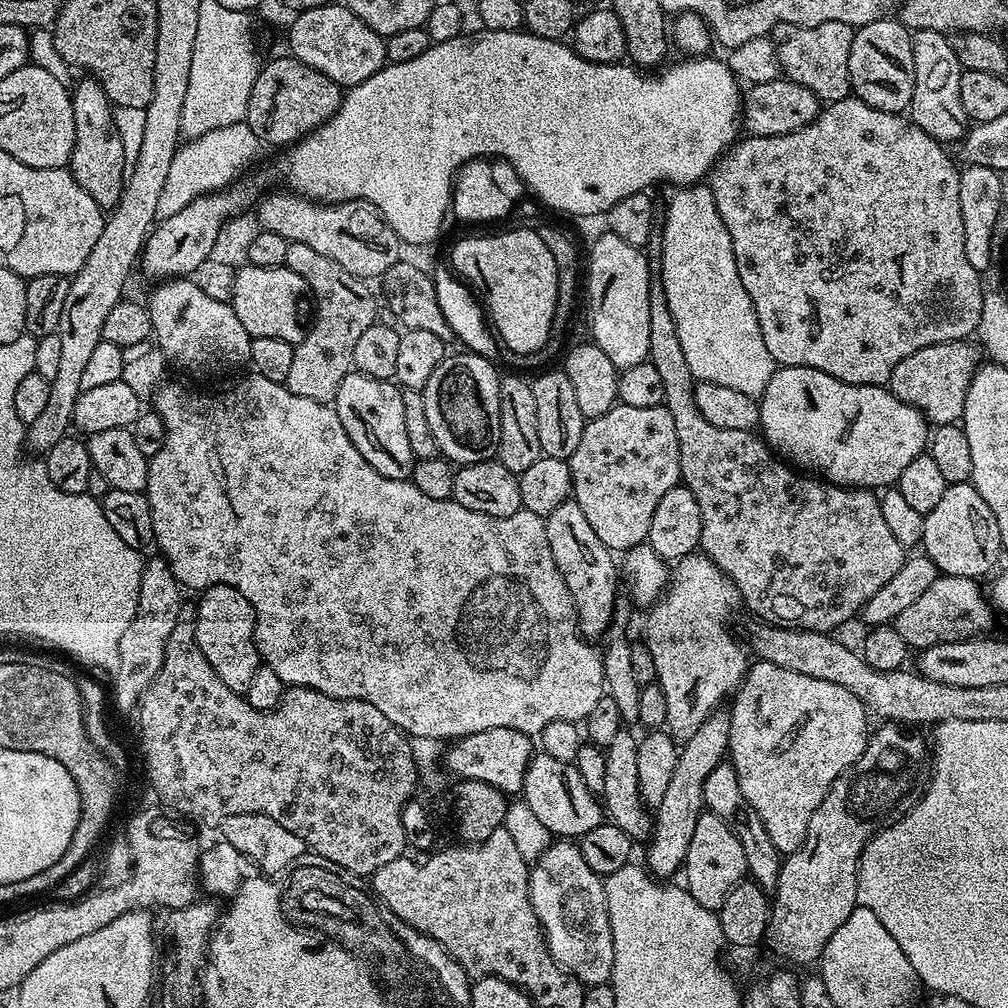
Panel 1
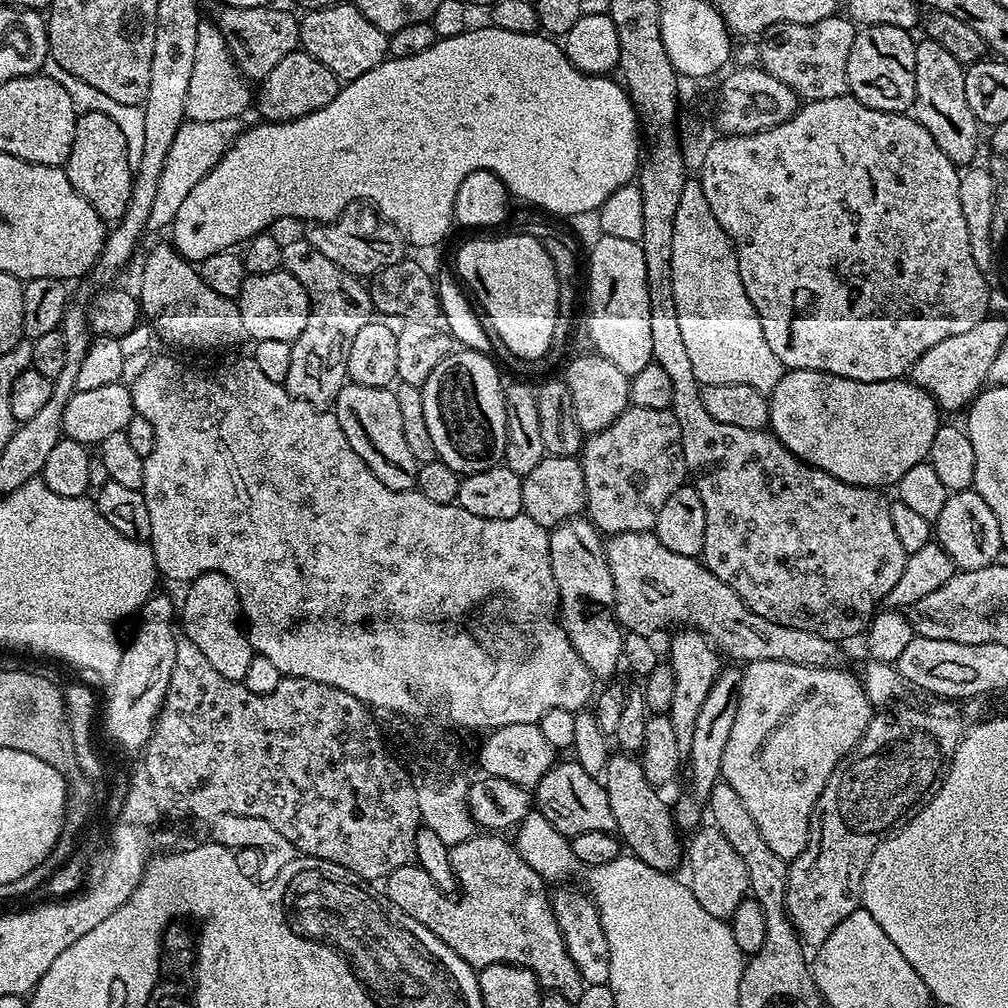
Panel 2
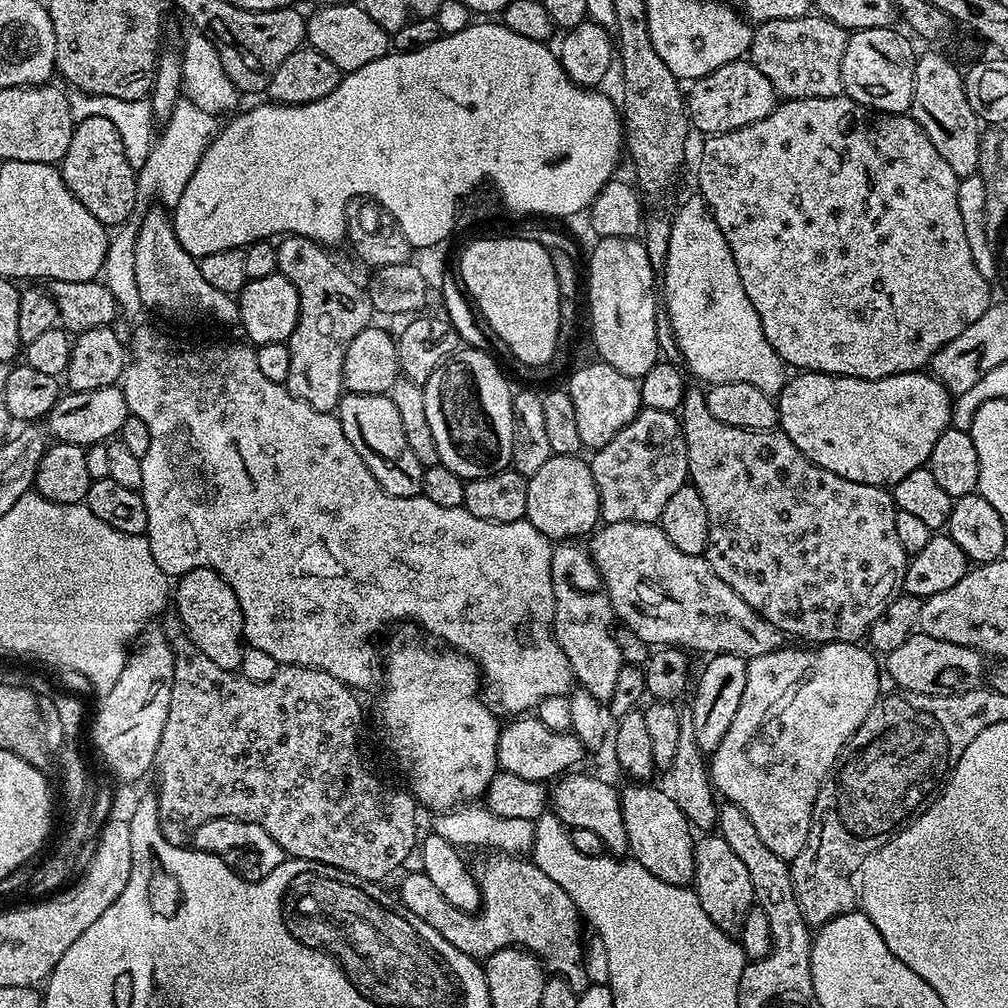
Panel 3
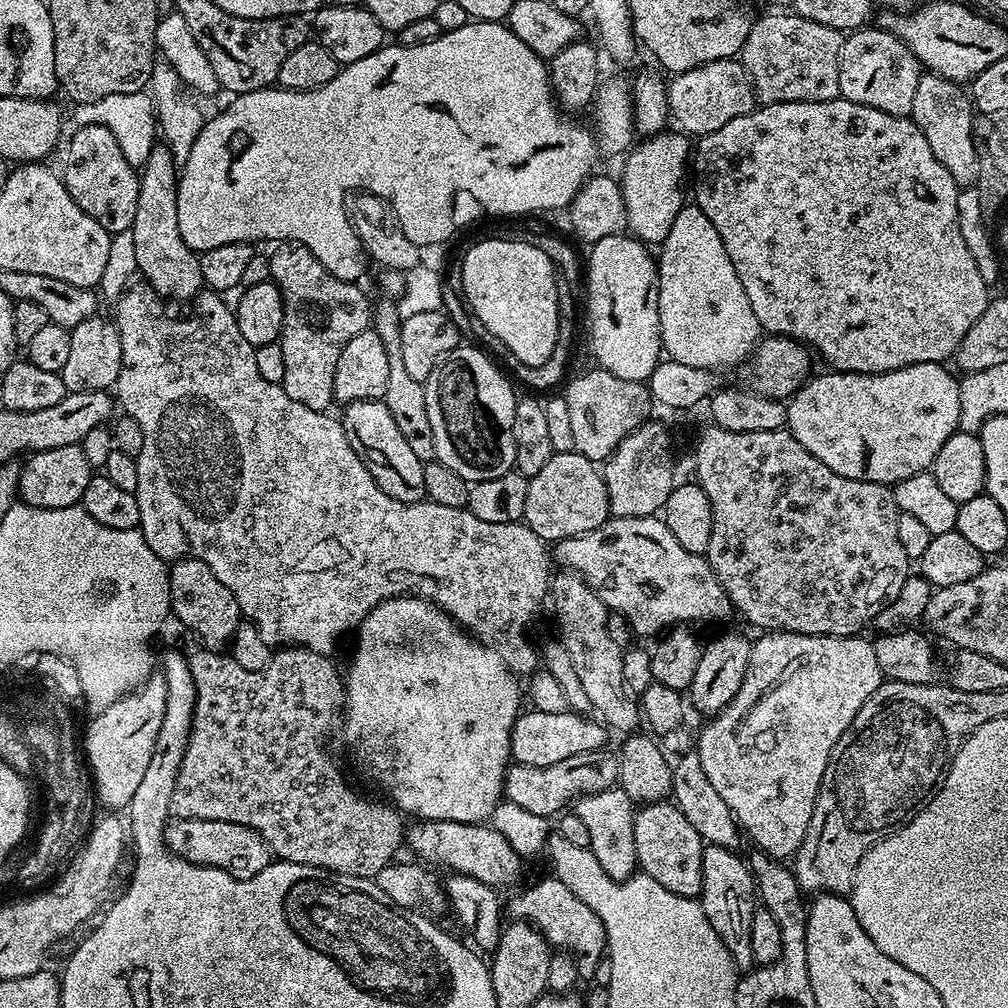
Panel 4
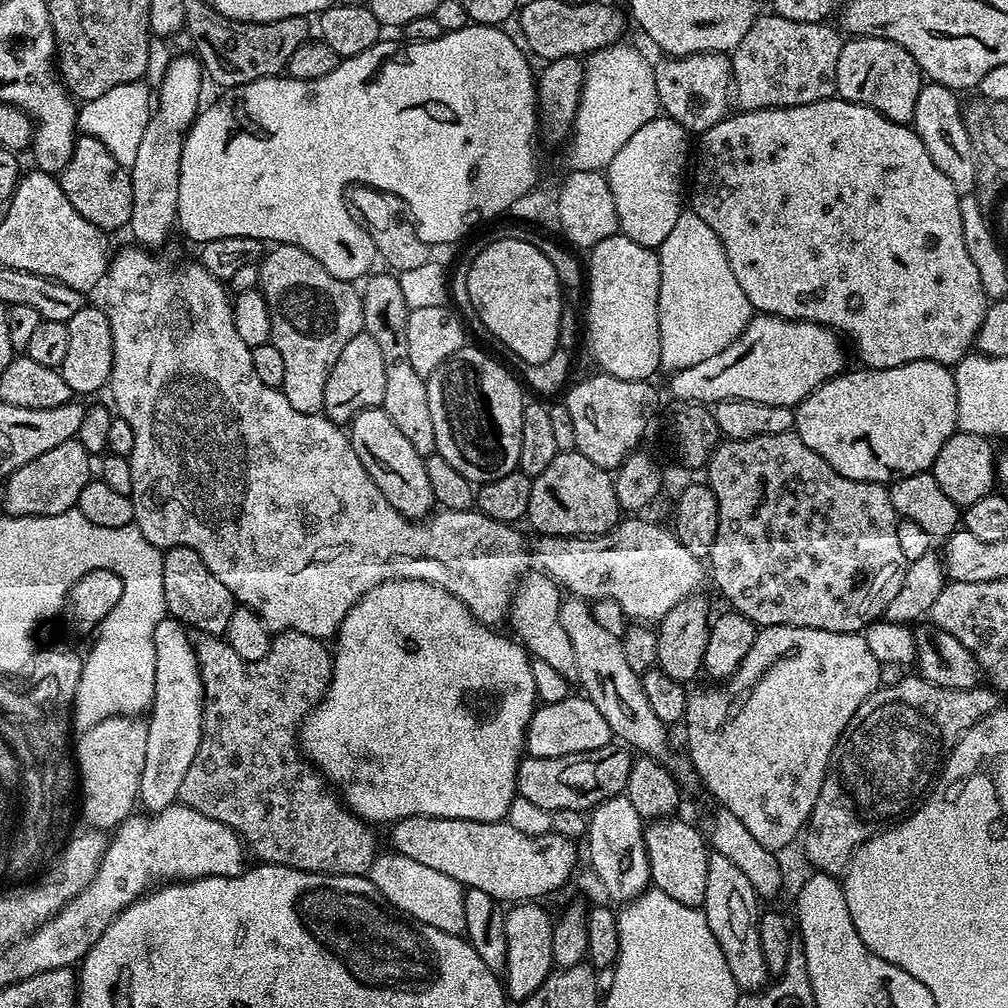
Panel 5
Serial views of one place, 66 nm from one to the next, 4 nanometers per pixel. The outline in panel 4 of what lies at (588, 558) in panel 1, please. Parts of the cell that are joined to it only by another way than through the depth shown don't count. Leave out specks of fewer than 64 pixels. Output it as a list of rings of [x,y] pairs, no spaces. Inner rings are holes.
[[[560,570],[557,573],[550,580],[550,604],[556,607],[559,643],[570,654],[570,662],[574,662],[574,671],[582,681],[582,690],[586,690],[586,698],[590,698],[595,715],[609,729],[617,728],[620,734],[635,733],[639,729],[636,727],[641,727],[642,713],[639,703],[625,690],[622,682],[624,653],[618,642],[610,638],[610,630],[606,630],[610,609],[575,572]]]

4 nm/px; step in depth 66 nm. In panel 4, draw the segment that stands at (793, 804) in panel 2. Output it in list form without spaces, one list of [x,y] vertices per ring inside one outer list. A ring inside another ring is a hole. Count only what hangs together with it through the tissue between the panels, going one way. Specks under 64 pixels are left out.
[[[769,631],[761,636],[764,637],[753,643],[746,678],[740,687],[741,697],[760,696],[760,701],[757,704],[740,704],[741,702],[727,704],[721,712],[717,712],[705,723],[708,725],[701,730],[700,737],[697,738],[696,744],[694,744],[694,751],[702,762],[702,770],[706,770],[706,778],[710,778],[710,783],[714,785],[714,790],[718,790],[722,802],[726,802],[726,806],[730,806],[732,815],[735,816],[737,824],[746,833],[747,839],[749,836],[756,843],[753,845],[768,856],[792,858],[795,857],[796,851],[800,848],[800,843],[804,841],[806,830],[810,826],[810,818],[814,814],[818,790],[822,778],[826,774],[830,754],[834,750],[838,738],[842,738],[842,734],[846,734],[850,722],[854,722],[858,710],[862,710],[866,698],[870,698],[870,694],[874,694],[874,690],[880,688],[882,673],[878,666],[878,654],[874,654],[873,641],[871,639],[863,640],[865,637],[860,634],[854,636],[811,636],[801,632]]]

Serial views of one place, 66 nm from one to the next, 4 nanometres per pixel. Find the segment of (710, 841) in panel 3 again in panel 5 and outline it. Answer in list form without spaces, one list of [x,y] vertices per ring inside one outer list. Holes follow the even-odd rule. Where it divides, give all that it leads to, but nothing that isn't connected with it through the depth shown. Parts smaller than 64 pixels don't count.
[[[709,855],[706,870],[706,898],[702,909],[706,922],[710,926],[710,934],[714,934],[718,945],[722,948],[723,957],[730,966],[741,993],[758,992],[769,983],[770,973],[766,966],[766,958],[762,958],[762,942],[758,942],[758,922],[762,911],[754,886],[730,862],[730,858]]]

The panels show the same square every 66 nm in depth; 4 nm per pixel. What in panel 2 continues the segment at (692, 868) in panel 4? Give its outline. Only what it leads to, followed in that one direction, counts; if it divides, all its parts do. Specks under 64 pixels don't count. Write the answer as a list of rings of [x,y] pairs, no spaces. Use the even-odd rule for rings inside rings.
[[[623,750],[617,751],[617,753],[617,756],[616,753],[609,755],[608,767],[604,769],[602,777],[604,789],[610,798],[610,810],[614,810],[616,832],[626,845],[627,851],[642,862],[646,862],[646,866],[654,866],[654,870],[659,872],[675,873],[677,871],[675,868],[679,864],[681,867],[682,864],[682,840],[680,844],[681,833],[677,829],[673,809],[670,807],[669,801],[667,804],[660,797],[661,789],[645,778],[639,759]]]

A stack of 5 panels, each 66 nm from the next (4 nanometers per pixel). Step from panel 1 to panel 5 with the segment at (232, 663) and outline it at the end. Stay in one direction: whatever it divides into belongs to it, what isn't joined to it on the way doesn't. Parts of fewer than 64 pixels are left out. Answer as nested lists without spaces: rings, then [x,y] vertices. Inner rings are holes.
[[[169,548],[163,553],[162,590],[166,590],[168,616],[188,628],[197,628],[215,636],[221,635],[230,622],[230,614],[237,608],[236,599],[210,574],[206,562],[189,548]]]

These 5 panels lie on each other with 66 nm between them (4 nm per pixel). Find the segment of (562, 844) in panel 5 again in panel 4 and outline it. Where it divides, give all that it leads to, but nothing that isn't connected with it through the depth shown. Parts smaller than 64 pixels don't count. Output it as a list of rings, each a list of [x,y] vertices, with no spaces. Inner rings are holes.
[[[420,820],[413,824],[416,825],[413,828],[411,825],[406,832],[406,848],[414,855],[421,856],[416,858],[425,865],[441,864],[453,873],[468,875],[495,890],[502,890],[507,884],[514,883],[524,868],[517,847],[512,845],[503,833],[487,823],[463,824],[449,820]]]

